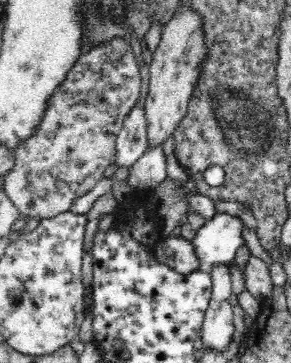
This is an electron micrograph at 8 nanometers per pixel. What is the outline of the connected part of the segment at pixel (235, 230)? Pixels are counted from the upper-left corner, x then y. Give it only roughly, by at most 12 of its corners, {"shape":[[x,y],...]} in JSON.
{"shape":[[217,214],[191,241],[204,269],[245,247],[241,218]]}

